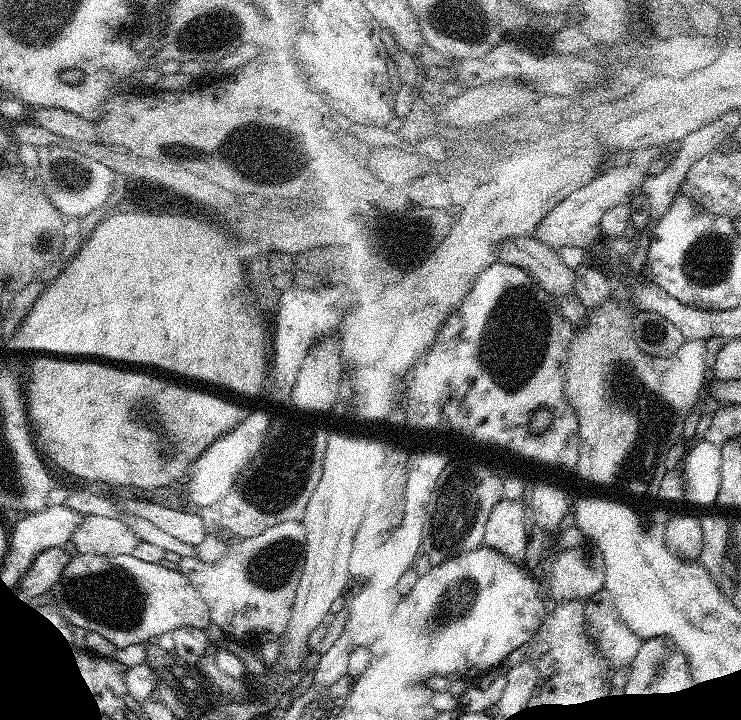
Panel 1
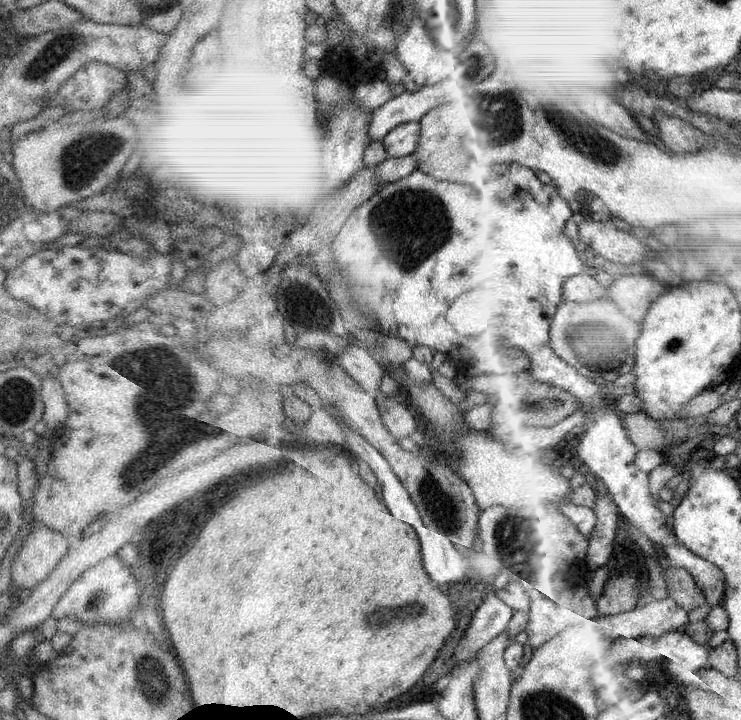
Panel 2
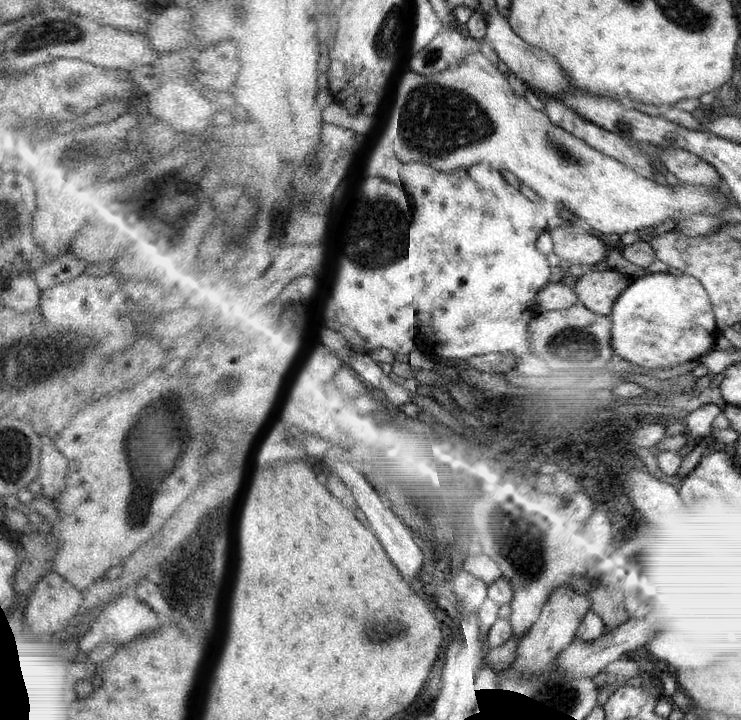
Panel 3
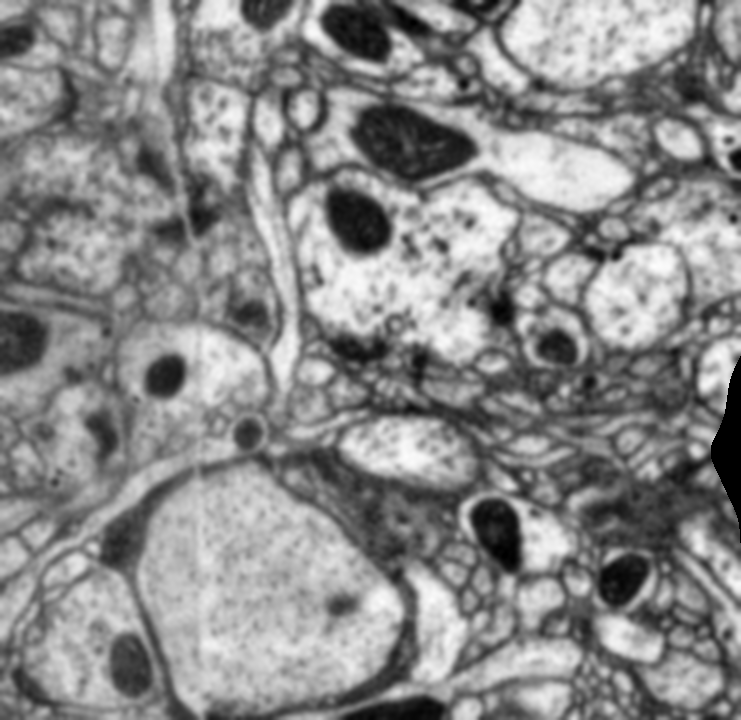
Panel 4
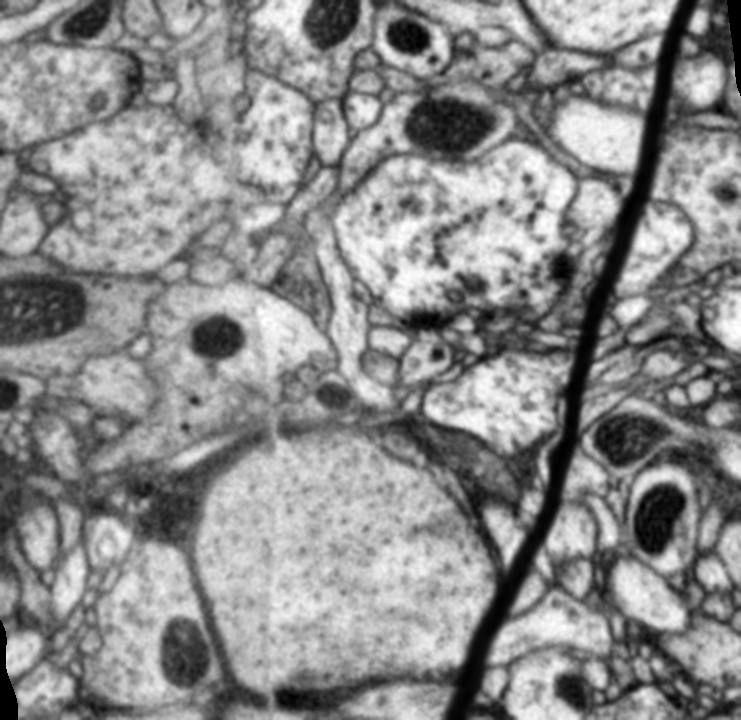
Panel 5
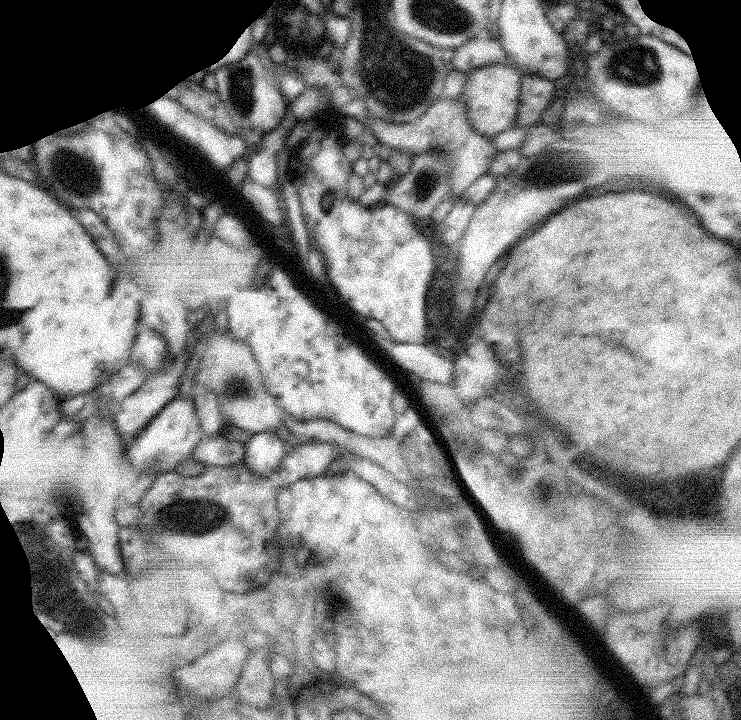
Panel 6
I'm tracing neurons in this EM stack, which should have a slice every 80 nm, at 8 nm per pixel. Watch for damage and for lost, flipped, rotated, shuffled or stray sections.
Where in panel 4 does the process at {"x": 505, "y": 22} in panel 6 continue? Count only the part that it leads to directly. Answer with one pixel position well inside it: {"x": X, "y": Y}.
{"x": 619, "y": 635}

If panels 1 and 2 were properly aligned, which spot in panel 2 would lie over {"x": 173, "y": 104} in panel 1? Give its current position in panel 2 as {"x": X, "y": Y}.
{"x": 74, "y": 448}

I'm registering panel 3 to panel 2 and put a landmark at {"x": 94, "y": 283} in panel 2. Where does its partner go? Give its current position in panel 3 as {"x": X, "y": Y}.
{"x": 124, "y": 311}

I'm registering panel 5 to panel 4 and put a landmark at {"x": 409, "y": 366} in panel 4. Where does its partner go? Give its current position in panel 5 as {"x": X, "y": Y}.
{"x": 476, "y": 329}

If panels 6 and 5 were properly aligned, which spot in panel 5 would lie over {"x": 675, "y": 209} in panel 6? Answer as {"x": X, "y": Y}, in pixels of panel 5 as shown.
{"x": 453, "y": 671}

